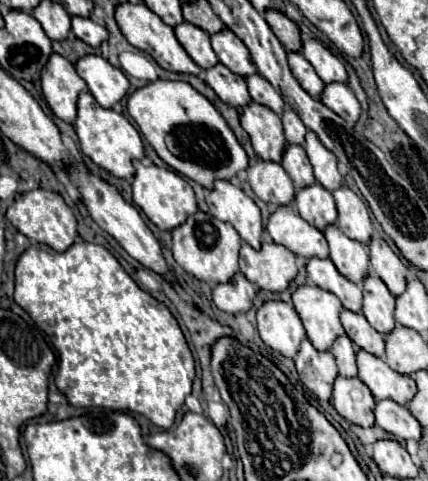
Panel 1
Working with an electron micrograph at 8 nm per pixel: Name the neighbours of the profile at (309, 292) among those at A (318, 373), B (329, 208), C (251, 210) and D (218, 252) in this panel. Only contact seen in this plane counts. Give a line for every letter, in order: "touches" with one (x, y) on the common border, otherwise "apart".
A: touches (315, 347)
B: apart
C: apart
D: apart

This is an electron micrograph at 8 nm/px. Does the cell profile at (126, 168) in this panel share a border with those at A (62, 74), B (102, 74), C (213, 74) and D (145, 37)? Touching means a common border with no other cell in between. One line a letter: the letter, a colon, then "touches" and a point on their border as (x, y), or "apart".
A: touches (76, 105)
B: touches (99, 103)
C: apart
D: apart

